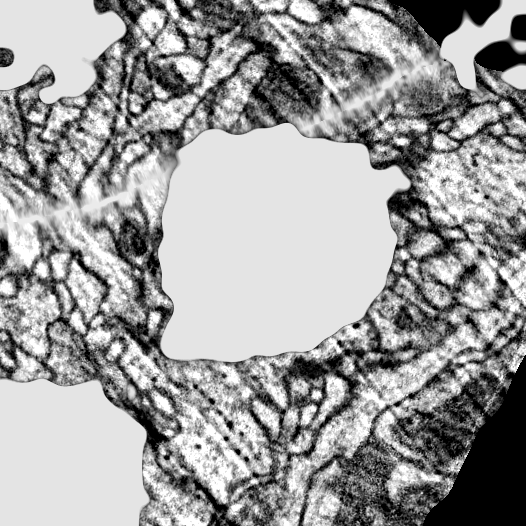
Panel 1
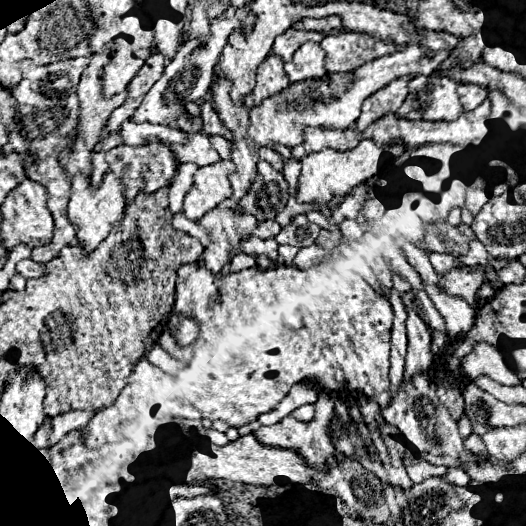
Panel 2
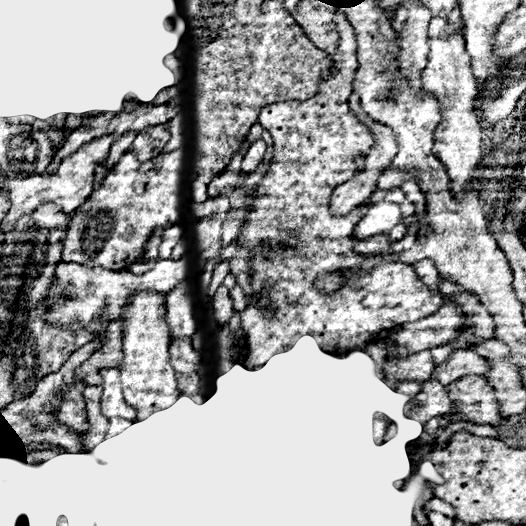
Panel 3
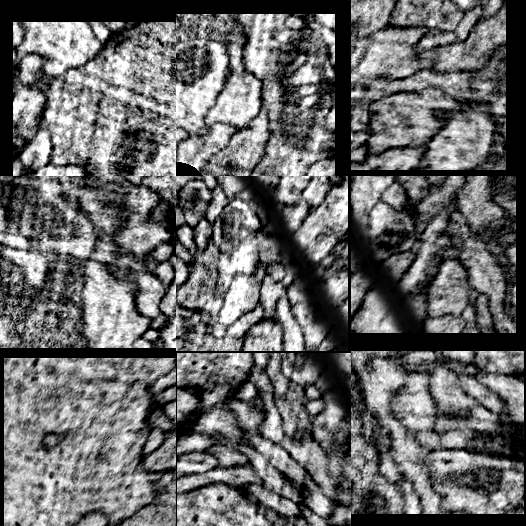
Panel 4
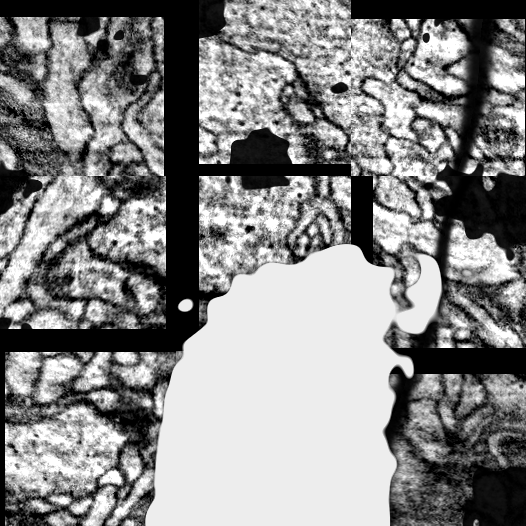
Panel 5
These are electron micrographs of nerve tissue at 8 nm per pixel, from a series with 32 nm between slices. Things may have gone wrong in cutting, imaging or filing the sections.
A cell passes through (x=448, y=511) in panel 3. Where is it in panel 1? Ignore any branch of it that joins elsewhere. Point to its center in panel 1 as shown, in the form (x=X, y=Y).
(x=440, y=141)

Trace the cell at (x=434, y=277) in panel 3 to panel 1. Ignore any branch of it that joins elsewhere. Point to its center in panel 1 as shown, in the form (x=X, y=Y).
(x=345, y=366)

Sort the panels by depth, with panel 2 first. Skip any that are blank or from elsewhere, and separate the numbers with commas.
2, 4, 1, 5, 3

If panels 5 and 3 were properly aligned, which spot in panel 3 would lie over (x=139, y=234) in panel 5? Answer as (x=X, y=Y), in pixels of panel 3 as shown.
(x=388, y=297)

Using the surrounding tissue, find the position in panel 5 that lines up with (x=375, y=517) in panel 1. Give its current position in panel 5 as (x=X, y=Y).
(x=8, y=118)

